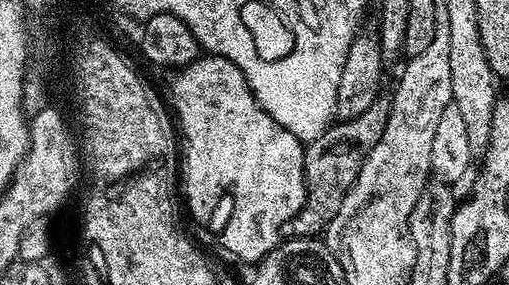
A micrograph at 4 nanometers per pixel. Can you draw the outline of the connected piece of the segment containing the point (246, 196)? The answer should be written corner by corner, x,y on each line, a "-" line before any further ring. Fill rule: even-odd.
207,52
176,74
179,75
171,86
171,98
179,113
178,129
181,134
183,129
187,137
187,159
181,162
181,182
191,182
191,199
185,202
186,209
195,206
195,190
199,190
211,206
215,206
215,198
220,198
223,190
231,190
239,206
275,206
275,214
293,217
305,204
307,195
307,182
303,179
304,143
264,112
247,85
243,69
229,59

